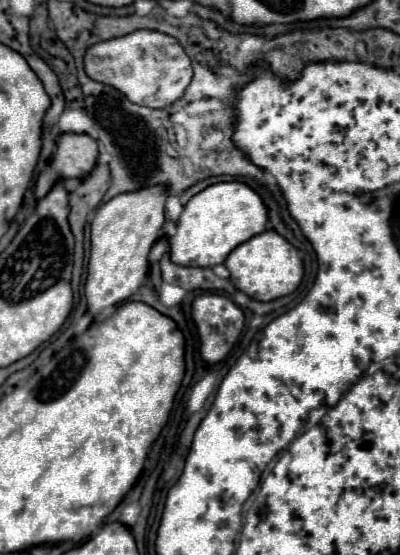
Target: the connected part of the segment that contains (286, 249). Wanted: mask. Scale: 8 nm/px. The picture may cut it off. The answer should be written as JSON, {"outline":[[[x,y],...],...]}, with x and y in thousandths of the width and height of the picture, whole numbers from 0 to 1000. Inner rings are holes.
{"outline":[[[688,414],[653,418],[618,436],[598,440],[563,468],[568,486],[578,490],[578,508],[593,523],[613,526],[623,537],[648,544],[678,544],[688,537],[728,530],[758,501],[758,472],[743,458],[743,447],[728,443]]]}

